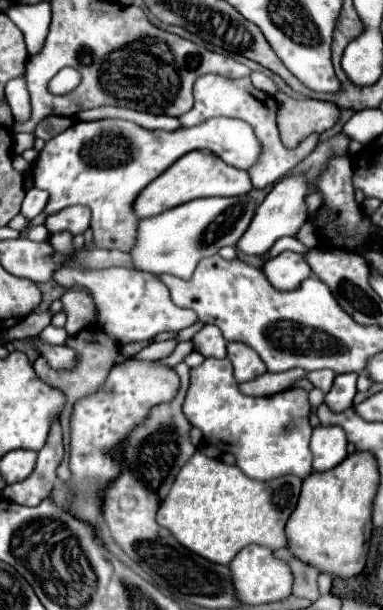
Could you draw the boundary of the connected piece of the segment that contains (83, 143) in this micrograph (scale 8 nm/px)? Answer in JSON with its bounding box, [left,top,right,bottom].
[32,117,262,253]

